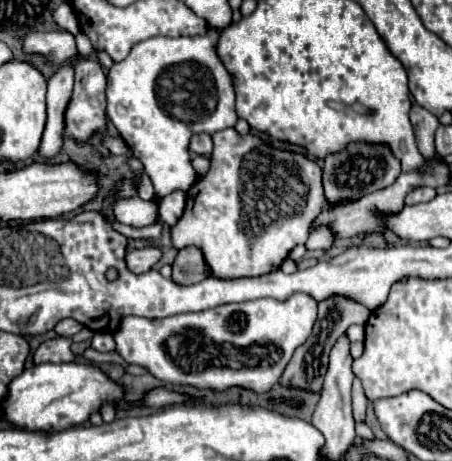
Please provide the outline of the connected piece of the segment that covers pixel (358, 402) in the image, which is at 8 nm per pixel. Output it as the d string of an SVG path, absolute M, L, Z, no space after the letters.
M358 378L352 384L352 406L354 406L354 418L356 420L364 420L368 398L364 396L364 390L362 390L362 384L360 384Z

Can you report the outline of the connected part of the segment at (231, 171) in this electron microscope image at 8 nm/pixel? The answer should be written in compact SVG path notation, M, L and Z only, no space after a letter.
M226 128L224 132L216 132L212 140L214 152L210 156L210 170L198 176L194 186L186 192L186 210L176 226L172 226L172 242L176 248L190 244L202 248L214 276L242 278L272 272L296 244L308 240L312 222L324 206L322 170L316 160L298 152L272 148L256 134L240 136L234 128Z

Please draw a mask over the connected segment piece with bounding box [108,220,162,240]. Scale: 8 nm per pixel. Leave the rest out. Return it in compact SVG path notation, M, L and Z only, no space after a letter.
M108 220L108 222L110 222L110 226L114 230L118 230L120 234L124 234L126 238L132 238L132 240L156 240L162 234L162 222L152 224L148 228L140 228L140 230L138 228L132 228L132 226L124 226L124 224L116 222L116 220Z

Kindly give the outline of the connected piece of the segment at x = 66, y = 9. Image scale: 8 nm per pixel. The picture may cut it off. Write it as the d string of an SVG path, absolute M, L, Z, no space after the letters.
M60 4L56 10L54 10L54 22L62 28L62 30L66 30L66 32L70 32L70 34L78 34L80 32L80 28L78 28L78 18L74 16L74 10L68 6L68 4Z

